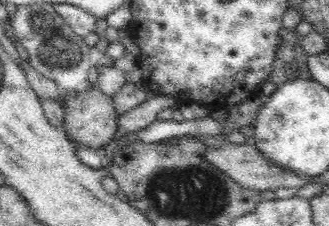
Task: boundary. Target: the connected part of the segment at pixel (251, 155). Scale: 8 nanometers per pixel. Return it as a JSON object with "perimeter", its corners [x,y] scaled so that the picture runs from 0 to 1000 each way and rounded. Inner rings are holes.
{"perimeter":[[[693,633],[666,655],[638,650],[617,677],[623,708],[641,717],[647,735],[666,743],[666,757],[684,761],[684,774],[702,783],[745,836],[769,836],[784,850],[812,841],[842,841],[848,827],[912,832],[951,792],[951,779],[915,779],[894,770],[884,752],[866,752],[830,712],[815,708],[781,664],[772,633],[708,637]]]}

